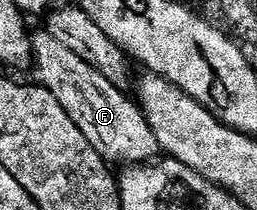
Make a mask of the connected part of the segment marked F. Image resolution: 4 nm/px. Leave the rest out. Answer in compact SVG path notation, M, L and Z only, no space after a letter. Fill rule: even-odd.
M47 31L34 32L32 39L35 70L41 76L38 77L40 84L51 91L55 99L59 99L63 111L71 115L75 127L87 135L87 143L91 143L101 157L110 163L126 161L124 164L132 167L152 162L158 156L155 131L151 131L140 104L126 90L115 87L115 83L95 71L95 67L83 63L83 59L79 59L75 51L63 47L55 35Z

